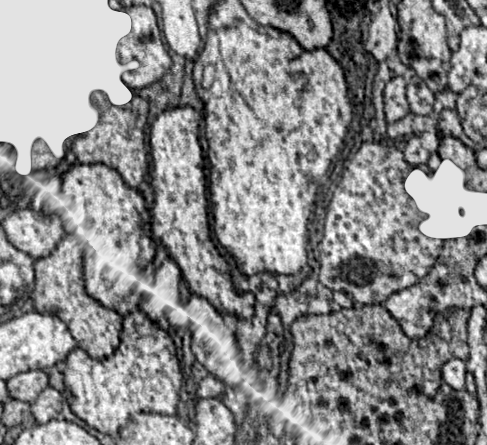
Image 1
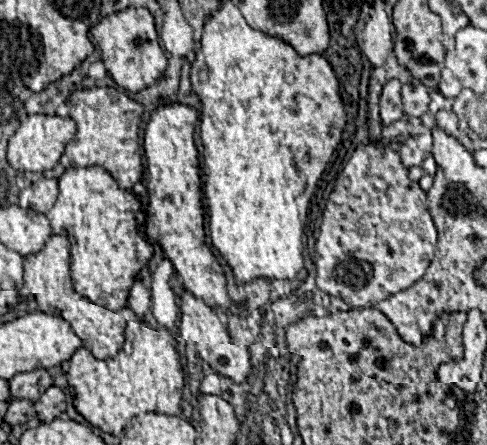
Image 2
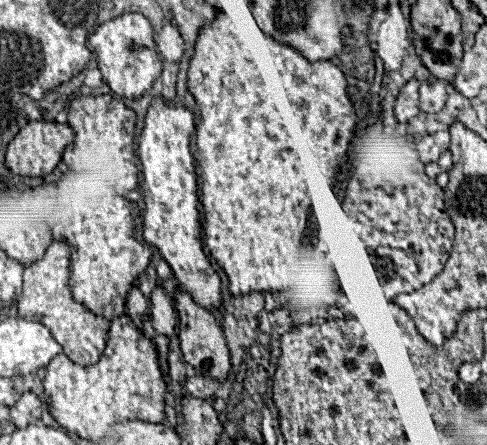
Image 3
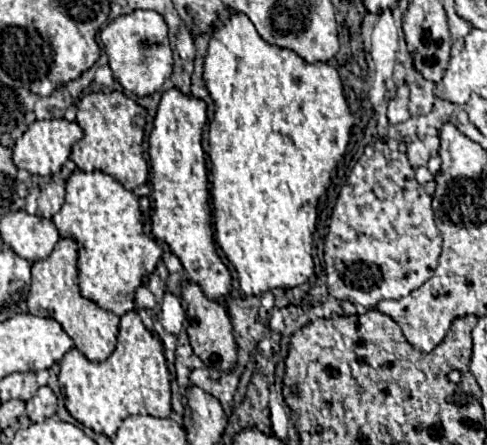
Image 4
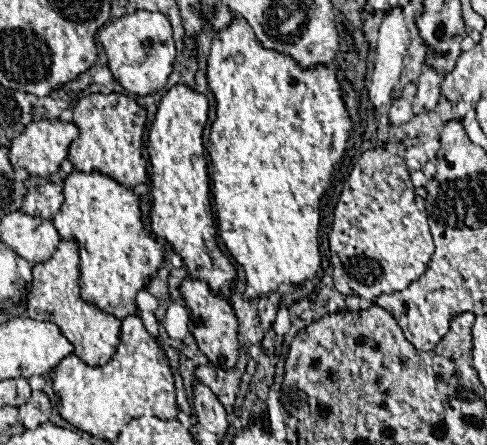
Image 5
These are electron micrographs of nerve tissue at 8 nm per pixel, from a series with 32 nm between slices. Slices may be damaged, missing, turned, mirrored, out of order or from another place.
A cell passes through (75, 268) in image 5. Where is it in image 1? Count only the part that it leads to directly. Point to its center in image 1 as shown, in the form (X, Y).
(60, 291)

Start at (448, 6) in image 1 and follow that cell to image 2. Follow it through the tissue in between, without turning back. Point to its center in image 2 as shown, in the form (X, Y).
(452, 18)

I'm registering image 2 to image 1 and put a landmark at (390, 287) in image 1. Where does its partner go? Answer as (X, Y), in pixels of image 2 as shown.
(386, 289)

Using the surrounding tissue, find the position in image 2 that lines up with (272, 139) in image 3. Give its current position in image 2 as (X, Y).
(271, 134)

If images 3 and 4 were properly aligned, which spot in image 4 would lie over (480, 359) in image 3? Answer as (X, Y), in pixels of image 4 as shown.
(467, 363)

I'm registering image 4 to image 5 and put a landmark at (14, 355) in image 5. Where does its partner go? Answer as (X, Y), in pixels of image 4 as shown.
(18, 351)

